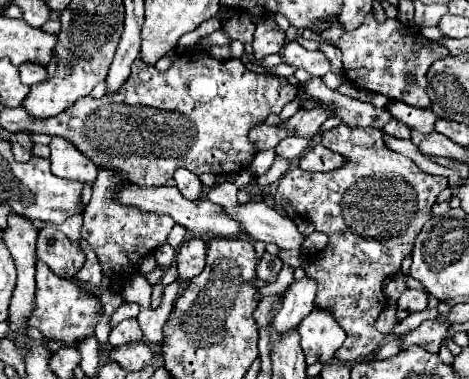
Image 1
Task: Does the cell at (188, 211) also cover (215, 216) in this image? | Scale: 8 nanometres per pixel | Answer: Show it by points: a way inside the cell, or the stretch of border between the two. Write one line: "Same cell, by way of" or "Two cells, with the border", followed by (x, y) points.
Same cell, by way of (200, 220)

